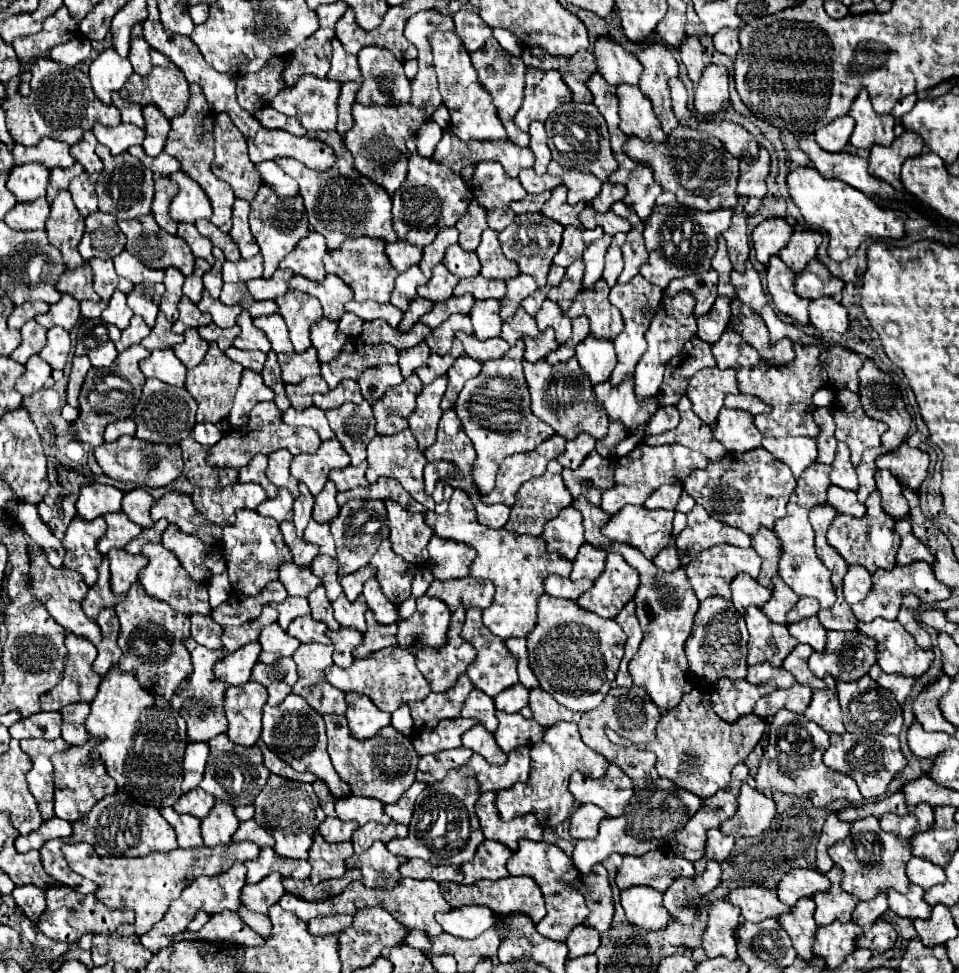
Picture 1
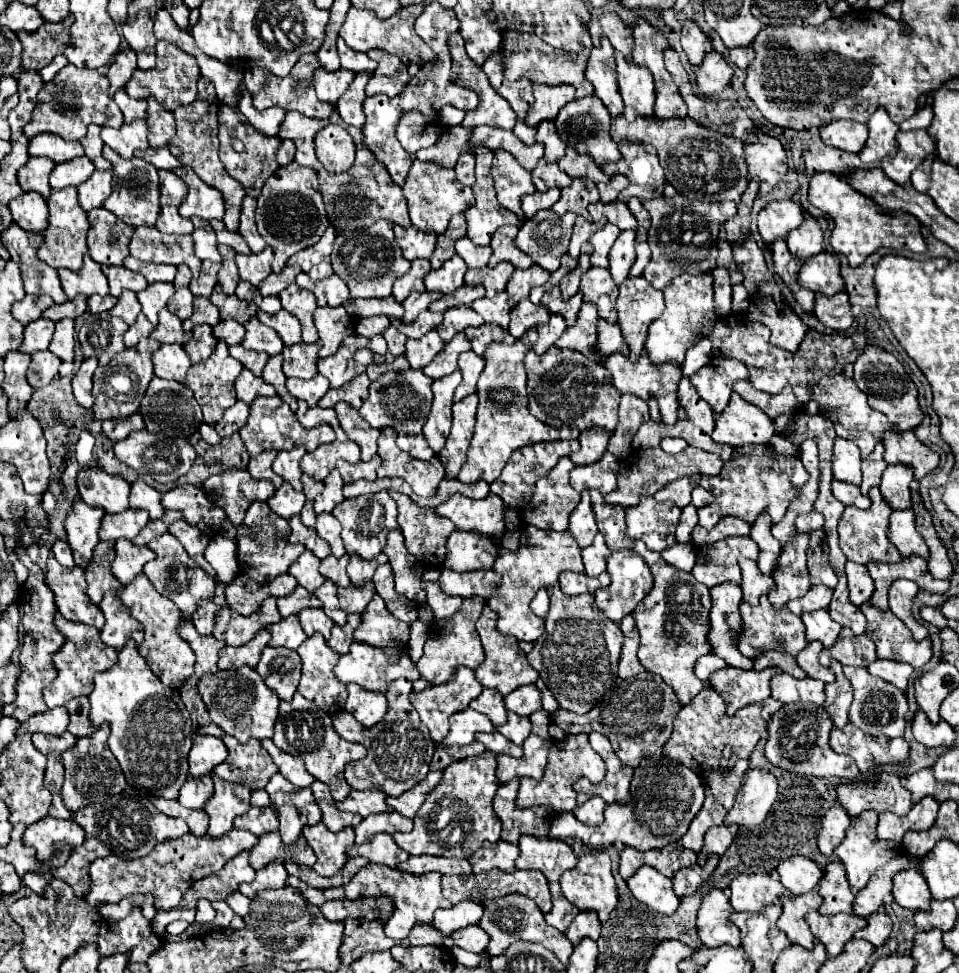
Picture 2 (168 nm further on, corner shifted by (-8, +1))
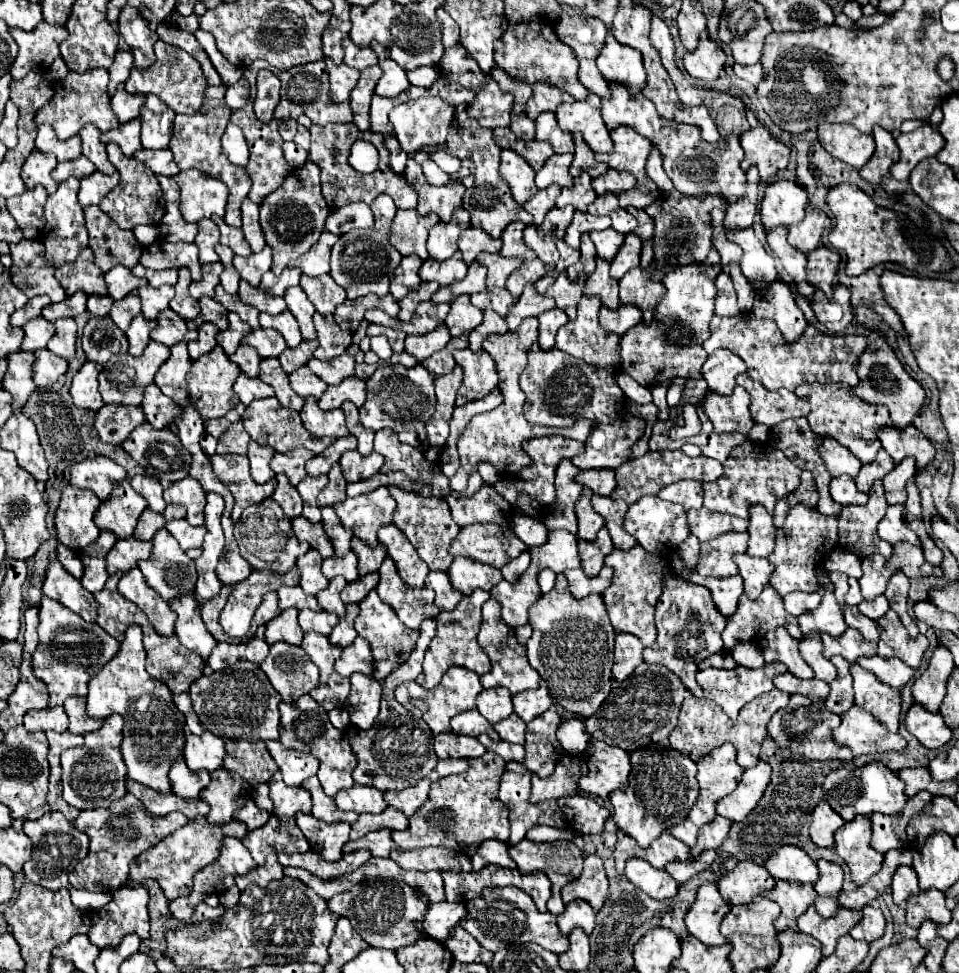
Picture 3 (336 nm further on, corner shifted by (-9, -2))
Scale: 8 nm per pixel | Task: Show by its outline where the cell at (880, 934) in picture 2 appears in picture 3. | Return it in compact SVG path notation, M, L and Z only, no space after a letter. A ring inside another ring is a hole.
M873 906L865 908L861 914L863 914L863 920L855 928L851 928L849 934L855 940L863 940L863 942L871 944L871 942L875 942L875 940L879 940L883 936L885 916L883 916L883 912L879 908L873 908Z

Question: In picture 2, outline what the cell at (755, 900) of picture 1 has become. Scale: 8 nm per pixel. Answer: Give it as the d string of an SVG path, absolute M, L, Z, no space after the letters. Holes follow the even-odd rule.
M736 875L730 883L730 905L734 911L758 913L784 895L784 885L774 875Z

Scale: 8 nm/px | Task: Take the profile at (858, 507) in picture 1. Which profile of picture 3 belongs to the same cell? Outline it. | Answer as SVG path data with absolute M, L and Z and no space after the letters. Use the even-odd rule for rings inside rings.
M839 476L831 480L831 496L841 506L849 506L849 504L863 506L867 502L867 494L859 492L855 480L849 480L849 476Z

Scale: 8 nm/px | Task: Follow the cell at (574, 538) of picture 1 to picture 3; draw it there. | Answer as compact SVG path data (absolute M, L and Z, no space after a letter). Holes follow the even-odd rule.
M583 488L581 498L575 504L575 514L577 514L577 520L579 520L577 536L581 540L593 540L597 536L597 532L605 526L603 516L597 514L591 506L591 496L593 496L593 492L589 492L589 488Z

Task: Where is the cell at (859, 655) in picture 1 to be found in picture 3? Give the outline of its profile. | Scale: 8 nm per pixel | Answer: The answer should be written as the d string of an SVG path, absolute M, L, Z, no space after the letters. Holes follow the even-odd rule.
M847 628L839 638L821 636L821 640L823 640L823 656L825 658L831 658L831 656L839 654L847 662L855 664L859 656L873 656L873 654L877 654L877 644L875 642L867 642L853 628Z

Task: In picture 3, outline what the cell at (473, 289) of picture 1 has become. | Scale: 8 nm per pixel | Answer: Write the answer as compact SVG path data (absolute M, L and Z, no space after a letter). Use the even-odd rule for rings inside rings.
M499 254L495 256L481 256L481 264L487 266L487 288L503 288L505 280L511 272L515 272L521 266L521 260L513 258L501 258Z

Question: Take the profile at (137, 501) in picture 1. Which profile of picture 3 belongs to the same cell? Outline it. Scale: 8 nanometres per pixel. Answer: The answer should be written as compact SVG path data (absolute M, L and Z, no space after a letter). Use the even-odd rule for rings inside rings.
M133 476L131 486L133 486L135 492L139 492L147 500L149 510L153 510L157 514L161 514L165 510L165 502L163 502L163 496L161 496L163 488L157 480L153 480L149 476Z

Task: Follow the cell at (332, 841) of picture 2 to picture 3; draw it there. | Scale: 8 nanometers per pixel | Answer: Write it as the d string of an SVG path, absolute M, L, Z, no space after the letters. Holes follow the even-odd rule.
M295 816L297 826L305 834L305 838L311 844L311 850L317 852L323 860L335 862L343 856L343 846L349 842L349 830L351 826L345 822L337 824L321 824L315 816Z

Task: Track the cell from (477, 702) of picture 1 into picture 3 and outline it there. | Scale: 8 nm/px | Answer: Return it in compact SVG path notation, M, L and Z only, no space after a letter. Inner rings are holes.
M489 688L477 696L477 710L489 722L497 724L499 720L507 718L513 712L511 694L505 688Z

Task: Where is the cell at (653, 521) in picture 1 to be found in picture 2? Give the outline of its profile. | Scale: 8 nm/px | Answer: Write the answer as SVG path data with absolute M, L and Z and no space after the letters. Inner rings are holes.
M640 497L636 507L626 509L626 535L642 539L650 551L662 553L676 543L674 531L680 521L680 507L672 501L656 501L654 497Z

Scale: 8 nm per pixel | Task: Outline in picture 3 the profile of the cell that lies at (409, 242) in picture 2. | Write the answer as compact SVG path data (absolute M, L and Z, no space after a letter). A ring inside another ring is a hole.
M397 210L397 216L391 226L389 242L393 248L397 248L403 256L415 254L421 260L427 260L427 236L429 230L437 224L437 216L417 216L415 212L401 212Z

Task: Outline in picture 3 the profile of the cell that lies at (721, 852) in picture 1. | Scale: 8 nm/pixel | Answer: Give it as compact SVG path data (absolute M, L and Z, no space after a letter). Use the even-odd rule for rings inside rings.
M715 816L713 824L707 824L705 828L701 828L699 838L697 838L697 844L691 850L691 858L697 858L703 850L709 850L709 848L717 850L723 844L723 840L727 838L729 828L731 828L731 822L729 820L725 820L721 816Z

